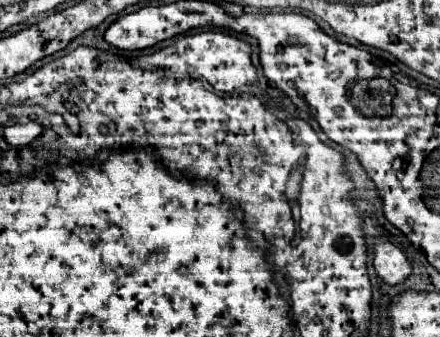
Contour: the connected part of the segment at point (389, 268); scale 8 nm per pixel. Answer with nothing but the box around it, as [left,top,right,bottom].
[373,239,411,285]

